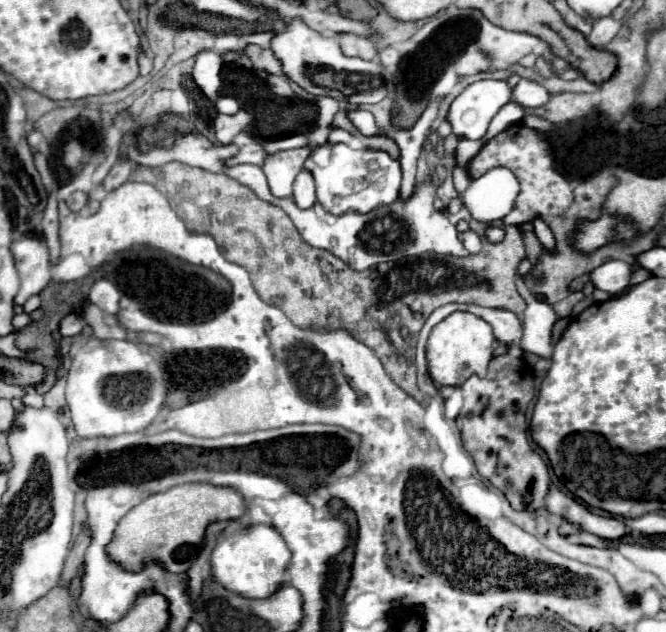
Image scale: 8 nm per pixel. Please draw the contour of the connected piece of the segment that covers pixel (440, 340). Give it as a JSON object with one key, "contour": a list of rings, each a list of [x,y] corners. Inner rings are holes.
{"contour":[[[453,312],[431,330],[427,342],[427,366],[437,386],[461,386],[473,374],[485,374],[489,358],[493,358],[493,330],[491,326],[469,312]]]}

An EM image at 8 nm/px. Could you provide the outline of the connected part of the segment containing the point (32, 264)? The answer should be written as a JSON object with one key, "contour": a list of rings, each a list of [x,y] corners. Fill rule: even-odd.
{"contour":[[[19,238],[11,244],[15,266],[21,278],[21,288],[15,296],[15,304],[25,304],[33,294],[39,294],[51,280],[49,250],[43,238]]]}

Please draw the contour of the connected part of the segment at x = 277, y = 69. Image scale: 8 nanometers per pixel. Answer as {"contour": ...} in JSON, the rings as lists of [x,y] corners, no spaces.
{"contour":[[[249,44],[245,48],[245,54],[249,56],[255,70],[265,70],[271,74],[281,74],[281,66],[277,66],[277,58],[273,58],[273,52],[255,44]]]}

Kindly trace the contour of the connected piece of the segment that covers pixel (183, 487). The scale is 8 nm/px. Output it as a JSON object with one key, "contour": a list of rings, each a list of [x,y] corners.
{"contour":[[[197,482],[179,484],[165,492],[151,494],[131,508],[117,524],[115,536],[107,544],[107,556],[129,572],[141,572],[147,564],[161,564],[161,568],[171,574],[185,574],[201,550],[205,526],[213,520],[241,518],[243,512],[245,500],[233,488]]]}

